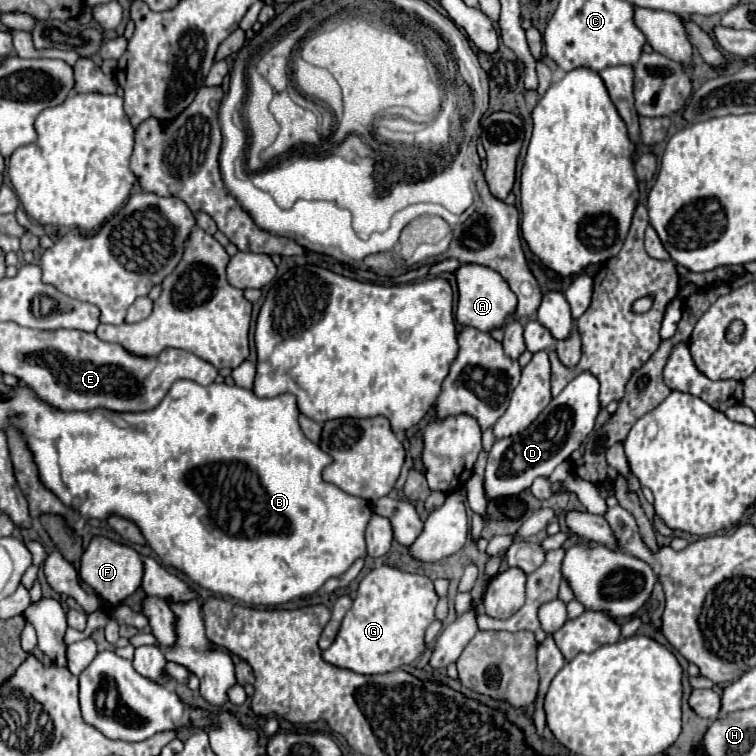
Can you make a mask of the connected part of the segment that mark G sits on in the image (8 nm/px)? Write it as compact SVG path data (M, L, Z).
M388 565L376 567L360 581L354 605L346 613L334 643L322 653L322 657L336 667L362 675L400 669L424 653L424 633L434 621L436 603L438 595L426 575L404 573Z

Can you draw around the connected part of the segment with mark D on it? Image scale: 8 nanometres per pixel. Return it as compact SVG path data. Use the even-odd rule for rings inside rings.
M582 371L576 375L558 397L552 397L548 407L536 417L536 421L520 435L498 439L488 455L484 485L486 497L506 497L522 493L532 485L536 477L550 477L550 473L566 461L576 449L580 449L582 441L592 433L596 417L600 413L598 399L600 383L590 371Z

